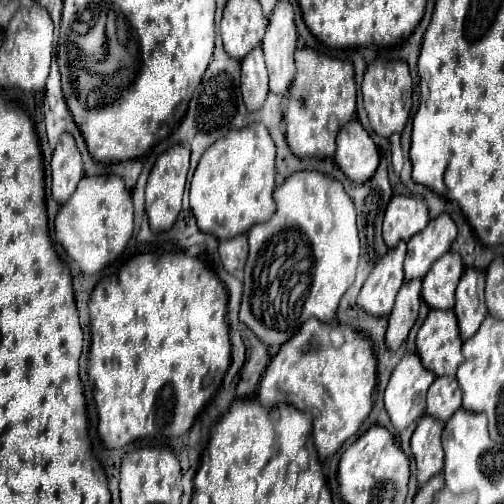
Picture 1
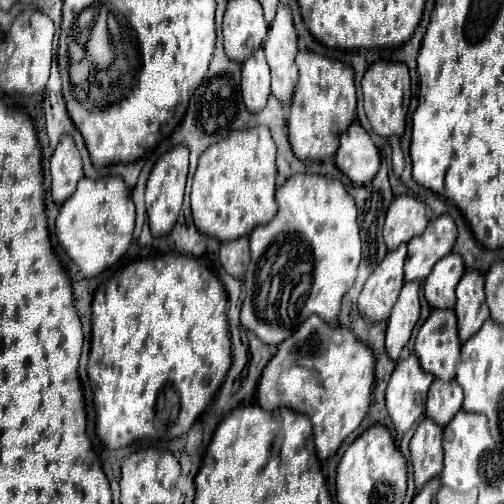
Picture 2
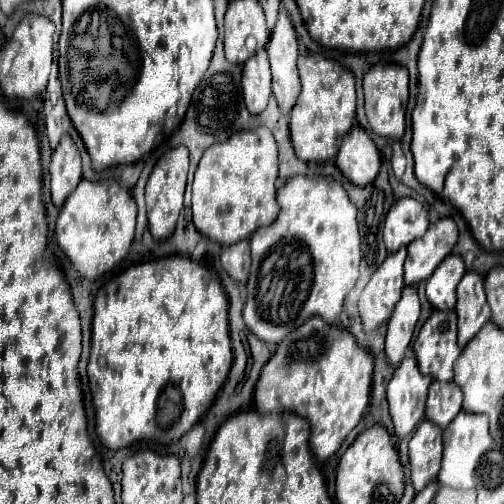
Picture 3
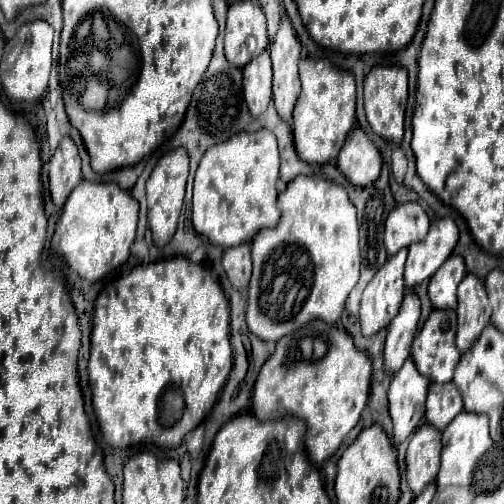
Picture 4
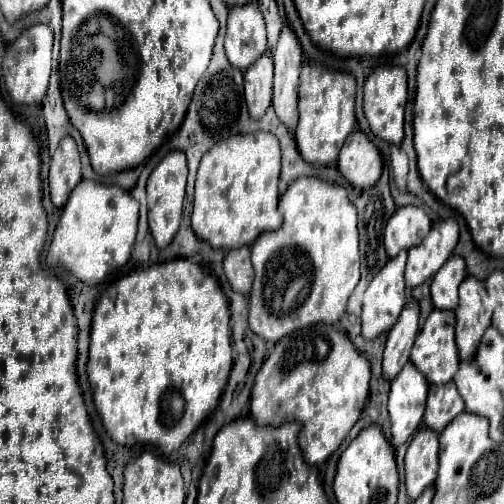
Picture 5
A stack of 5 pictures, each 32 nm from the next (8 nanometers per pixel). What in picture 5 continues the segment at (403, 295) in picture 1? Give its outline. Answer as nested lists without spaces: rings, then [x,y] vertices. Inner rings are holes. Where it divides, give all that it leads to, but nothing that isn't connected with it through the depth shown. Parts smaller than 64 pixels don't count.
[[[408,298],[396,324],[388,332],[384,348],[384,376],[388,380],[392,380],[410,358],[410,348],[418,332],[418,316],[420,316],[418,302],[414,298]]]

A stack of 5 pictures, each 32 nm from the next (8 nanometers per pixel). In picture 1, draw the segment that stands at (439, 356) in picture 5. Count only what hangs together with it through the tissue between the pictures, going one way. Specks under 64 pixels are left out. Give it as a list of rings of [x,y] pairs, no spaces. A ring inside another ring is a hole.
[[[430,310],[418,330],[416,350],[426,370],[436,376],[454,376],[462,362],[462,338],[452,310]]]

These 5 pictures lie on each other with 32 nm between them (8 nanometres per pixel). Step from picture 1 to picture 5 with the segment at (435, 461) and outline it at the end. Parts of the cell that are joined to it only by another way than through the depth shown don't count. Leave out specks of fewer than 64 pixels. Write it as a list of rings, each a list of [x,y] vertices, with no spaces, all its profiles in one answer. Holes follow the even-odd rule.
[[[422,426],[410,440],[406,450],[406,488],[410,502],[416,500],[426,486],[434,484],[438,474],[440,434]]]

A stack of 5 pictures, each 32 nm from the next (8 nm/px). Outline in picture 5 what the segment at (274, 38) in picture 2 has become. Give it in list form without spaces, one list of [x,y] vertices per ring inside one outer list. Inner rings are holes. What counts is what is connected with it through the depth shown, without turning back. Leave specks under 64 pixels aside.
[[[286,22],[282,26],[278,44],[272,48],[274,60],[274,110],[278,118],[294,132],[296,128],[296,102],[300,88],[300,64],[302,48],[294,36],[294,30]]]

